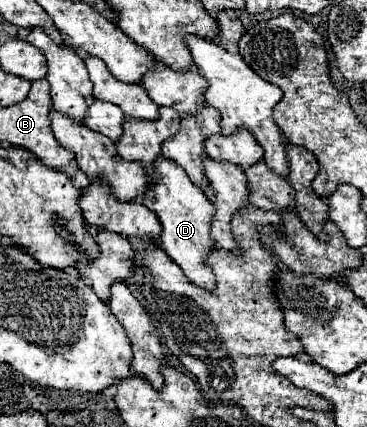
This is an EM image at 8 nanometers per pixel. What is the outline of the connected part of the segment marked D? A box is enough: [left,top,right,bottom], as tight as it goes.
[142,158,216,290]

